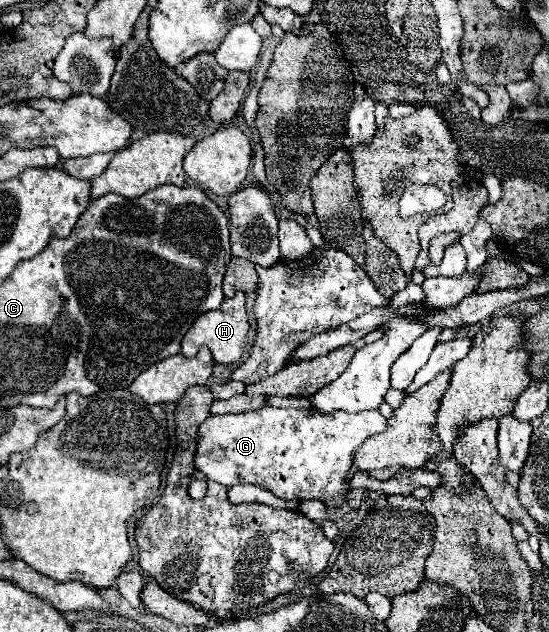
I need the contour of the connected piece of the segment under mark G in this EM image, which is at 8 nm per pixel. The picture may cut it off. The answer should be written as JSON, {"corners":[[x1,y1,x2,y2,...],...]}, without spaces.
{"corners":[[264,407,258,411,246,411,238,415,210,415,200,425,198,449,196,449,196,469,202,471,210,481,234,487,240,483,252,483,272,491,280,499,318,499,326,507,340,507,350,489,348,471,352,467,352,457,356,449,372,435,386,429,386,419,380,411,360,411,360,413,320,413,316,409,276,409]]}

